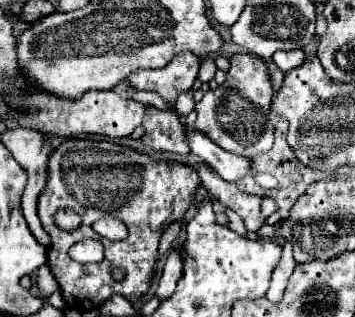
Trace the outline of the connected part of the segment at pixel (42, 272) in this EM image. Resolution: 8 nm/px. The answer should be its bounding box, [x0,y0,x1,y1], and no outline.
[36,266,58,296]

